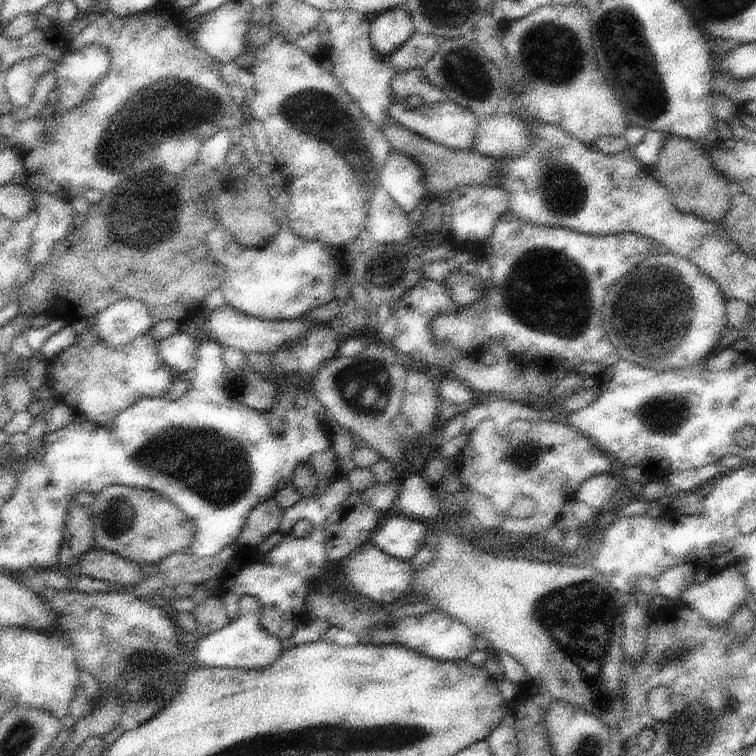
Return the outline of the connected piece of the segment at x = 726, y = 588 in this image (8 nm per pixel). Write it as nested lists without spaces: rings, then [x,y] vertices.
[[[721,565],[720,568],[710,575],[706,583],[696,583],[688,586],[682,594],[681,602],[694,609],[706,622],[712,626],[722,626],[730,624],[732,616],[742,604],[748,604],[754,598],[752,588],[746,580],[746,574],[742,574],[737,565]]]

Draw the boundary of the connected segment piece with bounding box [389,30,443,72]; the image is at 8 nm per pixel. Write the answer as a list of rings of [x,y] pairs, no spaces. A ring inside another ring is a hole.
[[[414,32],[414,36],[393,52],[389,57],[392,59],[394,70],[396,72],[408,72],[413,68],[424,68],[436,51],[443,38],[436,35],[422,34],[422,32]]]

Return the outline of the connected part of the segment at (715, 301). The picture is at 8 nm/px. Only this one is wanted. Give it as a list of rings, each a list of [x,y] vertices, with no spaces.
[[[672,251],[664,256],[648,256],[648,260],[614,282],[605,296],[603,308],[602,320],[608,340],[622,360],[659,371],[686,368],[706,360],[728,330],[727,299],[722,288],[692,260],[676,256]]]

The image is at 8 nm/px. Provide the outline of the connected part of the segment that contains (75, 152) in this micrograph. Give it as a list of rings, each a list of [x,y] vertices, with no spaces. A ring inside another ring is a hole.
[[[159,1],[154,8],[146,10],[146,12],[138,12],[134,15],[128,15],[126,17],[119,17],[110,12],[110,9],[106,6],[98,10],[98,15],[94,17],[93,22],[90,25],[86,25],[79,34],[76,35],[76,39],[72,41],[72,44],[90,44],[90,42],[96,42],[96,44],[104,44],[112,56],[112,66],[106,75],[106,78],[102,82],[98,83],[98,86],[93,88],[91,98],[78,104],[76,108],[72,108],[67,114],[60,114],[59,116],[47,116],[43,118],[36,116],[32,119],[18,121],[14,134],[6,140],[6,147],[12,147],[18,153],[18,156],[22,159],[22,164],[27,172],[27,185],[32,190],[42,190],[50,196],[56,196],[56,198],[63,198],[70,201],[76,196],[85,196],[89,190],[100,190],[102,193],[110,192],[112,188],[116,188],[118,184],[122,184],[126,178],[134,176],[136,172],[152,172],[158,171],[184,174],[188,172],[192,166],[197,166],[199,150],[204,146],[206,140],[211,136],[214,136],[218,131],[222,130],[234,130],[242,128],[243,126],[243,107],[240,106],[232,94],[231,86],[226,84],[222,80],[222,74],[220,74],[220,62],[216,58],[212,58],[206,50],[202,48],[196,48],[196,38],[193,30],[186,32],[181,28],[184,22],[180,15],[182,12],[178,11],[175,7],[169,7],[166,2]]]

